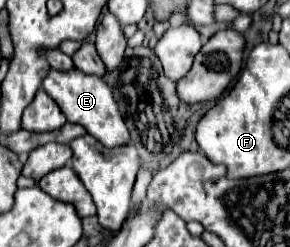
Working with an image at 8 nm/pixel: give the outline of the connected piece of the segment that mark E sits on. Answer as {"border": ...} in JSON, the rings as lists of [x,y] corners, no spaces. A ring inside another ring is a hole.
{"border":[[[50,68],[42,80],[42,88],[54,98],[54,102],[60,106],[60,110],[64,112],[68,122],[82,124],[88,130],[88,134],[92,134],[104,146],[112,148],[112,146],[128,144],[128,128],[120,116],[118,104],[112,96],[112,90],[104,82],[104,78],[84,74],[78,68],[70,68],[70,70]]]}

